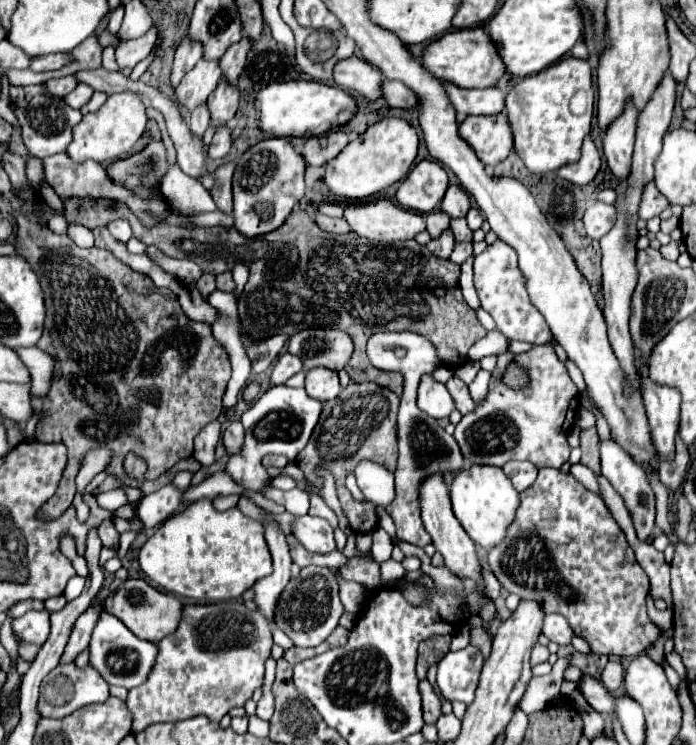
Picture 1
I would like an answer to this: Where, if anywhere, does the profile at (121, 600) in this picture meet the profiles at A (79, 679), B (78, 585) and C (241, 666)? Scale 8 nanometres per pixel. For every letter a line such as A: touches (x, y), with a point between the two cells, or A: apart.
A: apart
B: apart
C: touches (176, 629)

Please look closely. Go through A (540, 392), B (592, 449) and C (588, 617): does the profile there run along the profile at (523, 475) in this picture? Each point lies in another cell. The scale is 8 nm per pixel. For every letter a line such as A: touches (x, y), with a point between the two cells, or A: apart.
A: touches (521, 460)
B: apart
C: touches (532, 483)

